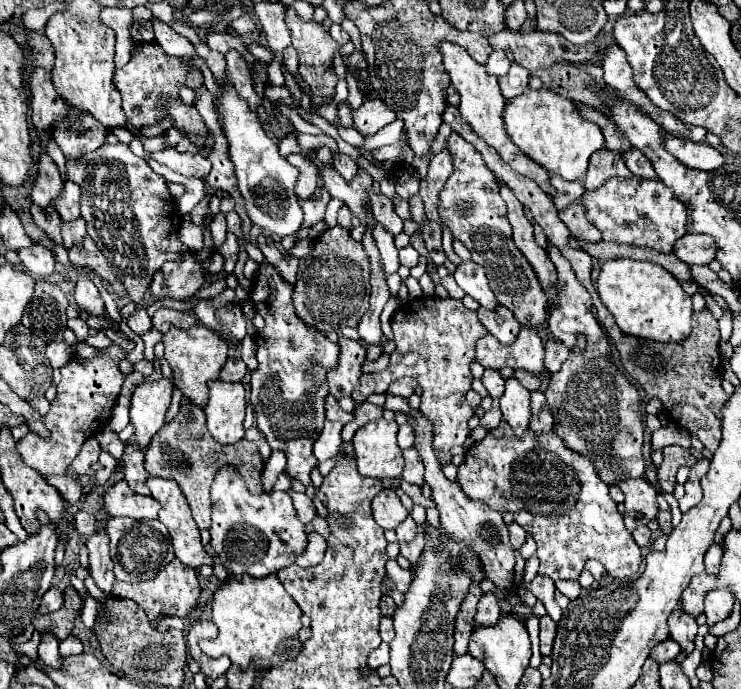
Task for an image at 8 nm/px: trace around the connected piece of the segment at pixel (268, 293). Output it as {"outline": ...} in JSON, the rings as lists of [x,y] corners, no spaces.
{"outline":[[[263,260],[249,292],[255,312],[265,320],[265,328],[253,336],[259,366],[251,370],[251,406],[257,428],[267,444],[285,452],[287,472],[307,486],[311,482],[309,472],[317,466],[313,442],[325,422],[325,398],[329,396],[327,372],[339,364],[339,346],[295,314],[291,296],[293,284],[287,282],[273,264]]]}

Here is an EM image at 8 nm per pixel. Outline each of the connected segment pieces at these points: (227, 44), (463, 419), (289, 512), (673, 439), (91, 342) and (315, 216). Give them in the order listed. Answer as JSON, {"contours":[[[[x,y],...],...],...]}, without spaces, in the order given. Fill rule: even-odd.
{"contours":[[[[209,30],[209,32],[205,34],[205,42],[207,42],[207,46],[209,46],[211,50],[217,50],[217,52],[221,52],[221,54],[227,54],[229,50],[239,50],[239,52],[247,58],[249,64],[255,62],[255,56],[247,52],[247,48],[243,46],[243,42],[237,40],[237,38],[233,38],[233,36],[229,36],[227,32]]],[[[431,296],[429,300],[411,300],[407,306],[401,304],[391,318],[397,348],[391,352],[389,366],[379,374],[363,374],[351,398],[355,402],[365,402],[365,398],[373,392],[387,392],[387,386],[401,376],[415,378],[423,390],[423,414],[427,414],[435,426],[435,448],[439,452],[449,452],[453,446],[463,446],[465,438],[469,436],[467,420],[473,416],[473,408],[465,400],[467,390],[471,390],[469,364],[475,360],[475,342],[487,330],[479,322],[477,312],[467,310],[461,300],[441,300]],[[409,304],[419,304],[415,316],[411,310],[407,312]]],[[[223,466],[211,486],[211,502],[211,546],[231,574],[263,578],[295,564],[295,560],[305,552],[305,524],[297,518],[297,510],[287,492],[265,492],[255,496],[247,490],[233,466]]],[[[676,424],[670,426],[663,426],[663,428],[653,432],[653,438],[651,438],[651,448],[653,450],[661,450],[667,444],[679,444],[683,448],[691,446],[691,436],[687,430],[677,430],[682,427],[678,427]]],[[[98,331],[97,334],[87,336],[85,343],[89,346],[96,347],[98,349],[107,348],[111,345],[111,340],[102,331]]],[[[317,188],[317,190],[315,190],[315,194],[313,194],[313,198],[309,198],[309,200],[299,200],[299,204],[301,204],[303,212],[305,212],[305,222],[303,222],[303,228],[313,226],[313,224],[317,224],[319,220],[323,220],[325,206],[327,206],[329,198],[331,198],[331,196],[327,194],[327,190]]]]}

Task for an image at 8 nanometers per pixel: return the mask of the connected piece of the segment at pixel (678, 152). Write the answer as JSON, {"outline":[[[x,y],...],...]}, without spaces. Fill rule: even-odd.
{"outline":[[[667,138],[665,146],[687,168],[711,172],[711,170],[721,168],[725,162],[723,154],[705,142],[693,142],[693,140],[685,140],[685,138]]]}

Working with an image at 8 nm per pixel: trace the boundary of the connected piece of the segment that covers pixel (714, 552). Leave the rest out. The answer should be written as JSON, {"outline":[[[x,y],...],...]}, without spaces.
{"outline":[[[713,544],[713,548],[709,548],[707,556],[705,556],[705,570],[711,572],[711,574],[717,574],[719,570],[719,562],[721,562],[721,556],[723,556],[723,550],[719,544]]]}

